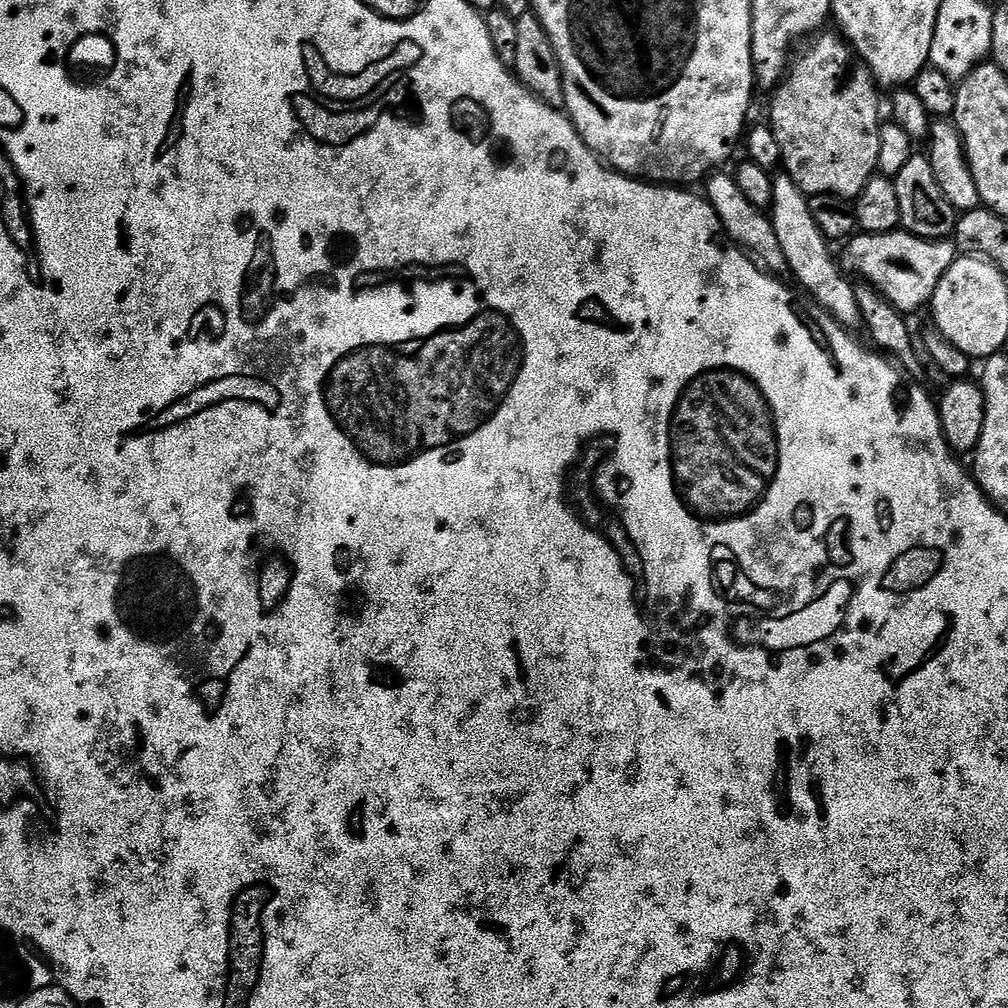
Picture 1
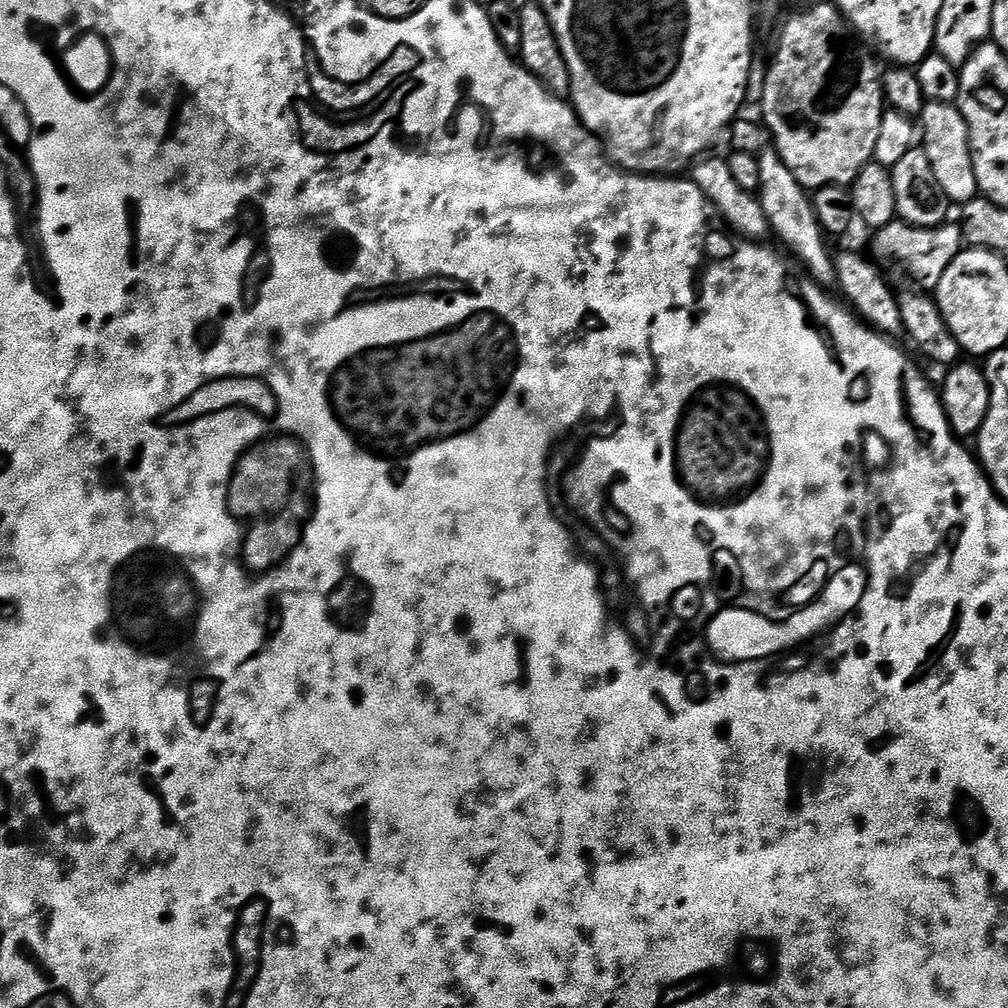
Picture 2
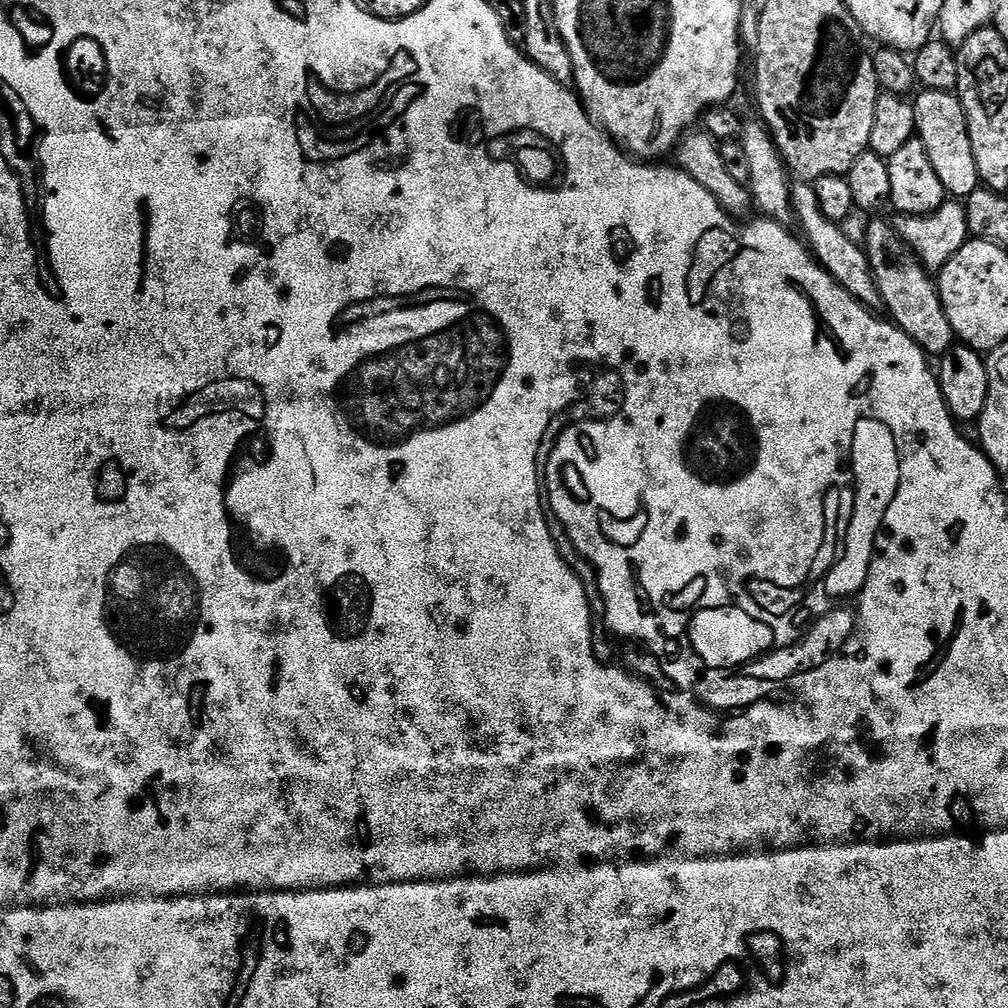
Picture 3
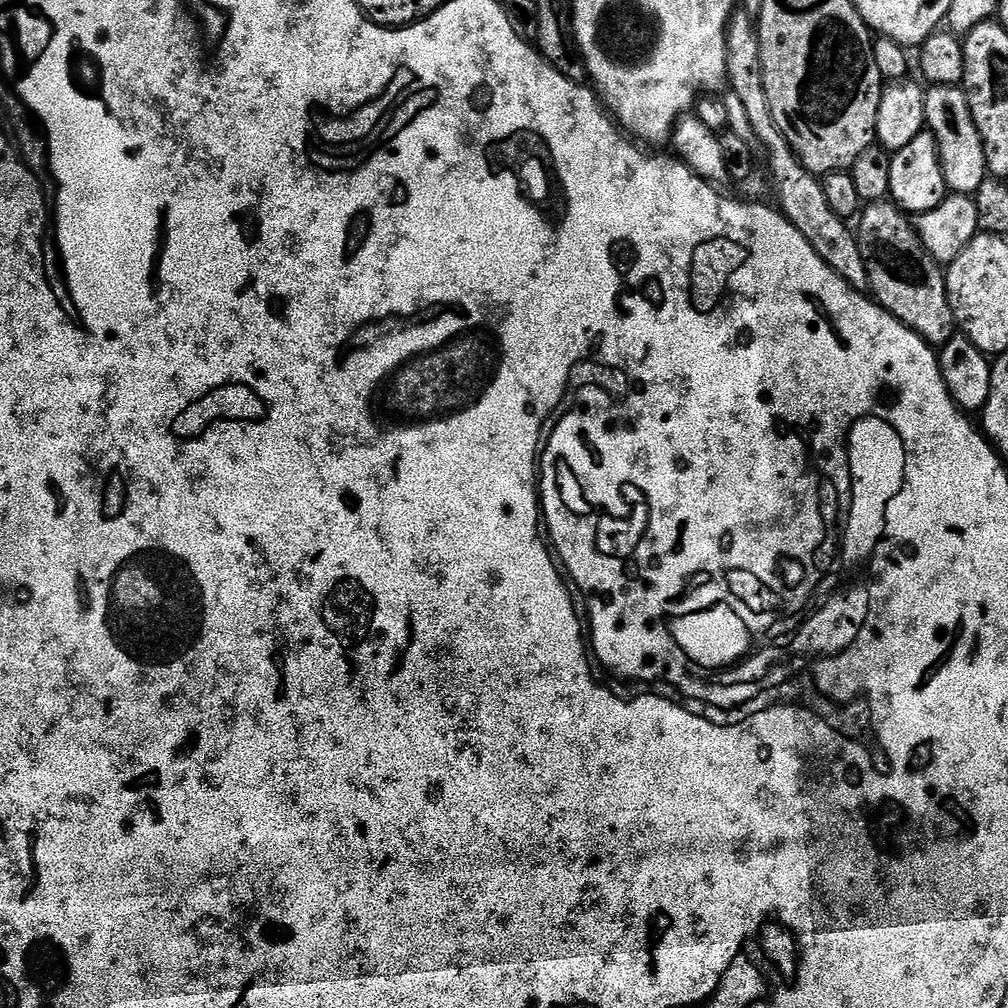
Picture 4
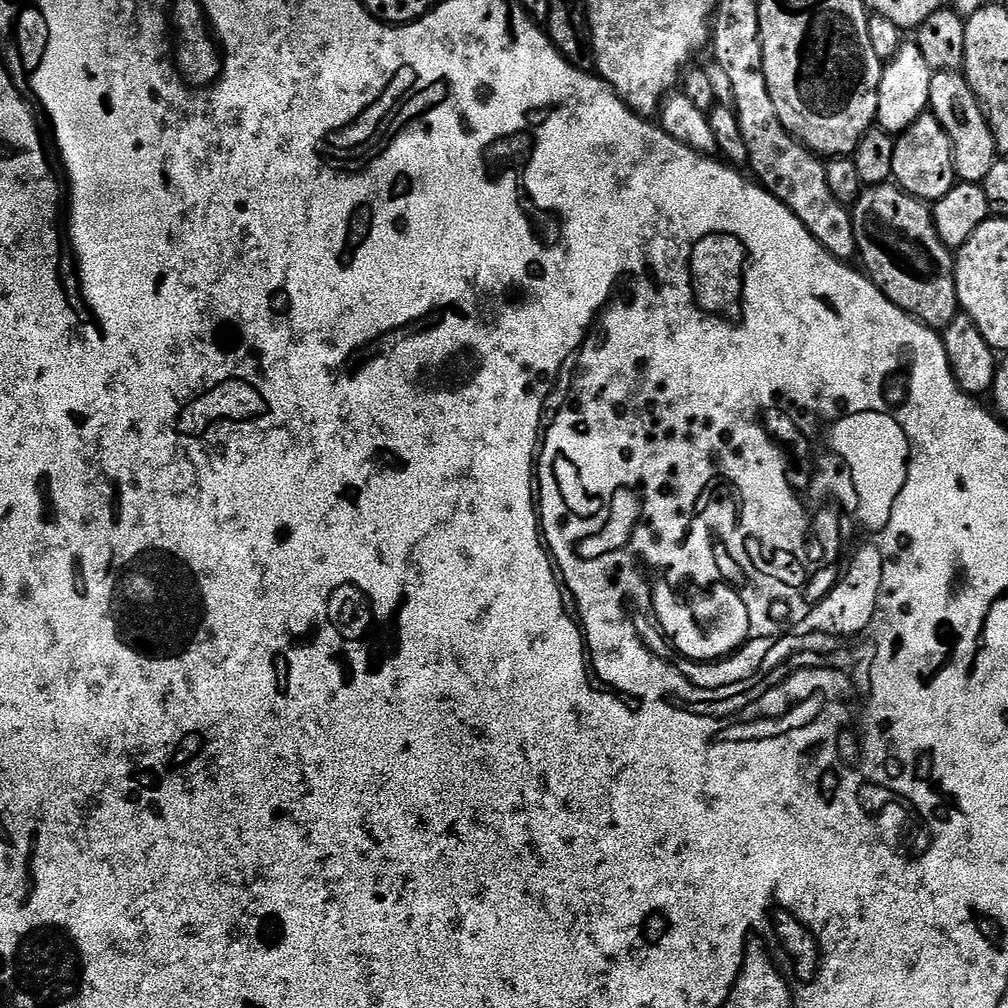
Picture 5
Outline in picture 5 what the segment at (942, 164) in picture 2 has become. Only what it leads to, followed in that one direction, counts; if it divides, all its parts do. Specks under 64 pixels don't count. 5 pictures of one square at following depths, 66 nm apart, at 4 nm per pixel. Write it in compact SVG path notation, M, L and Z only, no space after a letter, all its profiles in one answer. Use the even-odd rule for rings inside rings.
M963 71L938 72L933 75L928 107L931 115L936 116L938 122L942 122L942 130L946 130L952 143L957 181L965 184L983 184L990 166L994 166L998 159L998 153L994 134L986 122L979 102L976 101L974 90L970 90Z

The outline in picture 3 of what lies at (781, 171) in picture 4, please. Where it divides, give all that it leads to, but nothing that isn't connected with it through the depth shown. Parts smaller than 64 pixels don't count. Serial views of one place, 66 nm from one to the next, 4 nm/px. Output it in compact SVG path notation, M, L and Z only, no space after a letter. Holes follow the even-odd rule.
M796 182L791 185L792 206L795 221L800 222L803 237L813 256L818 263L830 273L839 284L846 289L858 302L862 302L868 308L880 310L884 308L884 299L876 285L876 279L872 273L872 267L868 261L868 254L859 243L856 244L843 231L841 225L830 222L826 214L822 212L822 205L818 202L818 194L815 187L808 182Z

